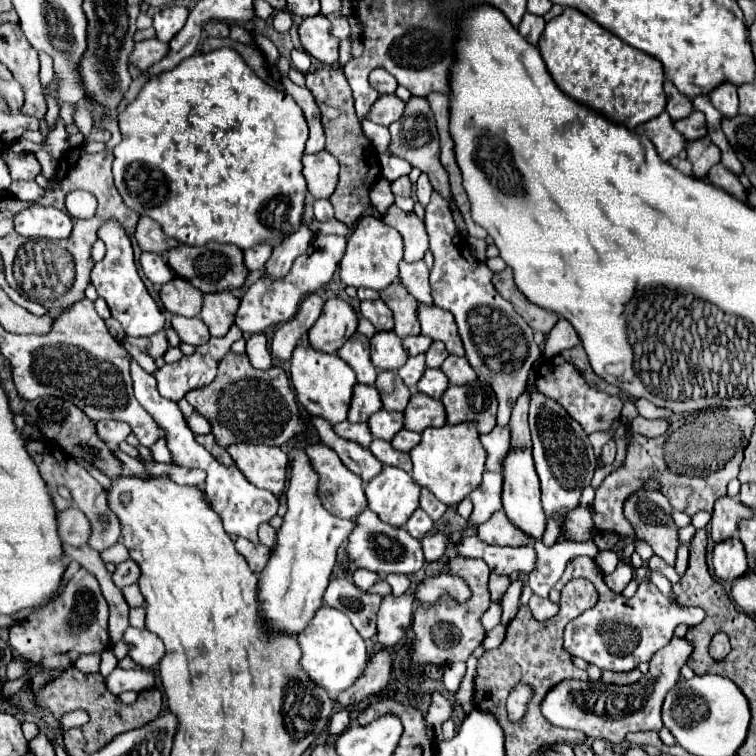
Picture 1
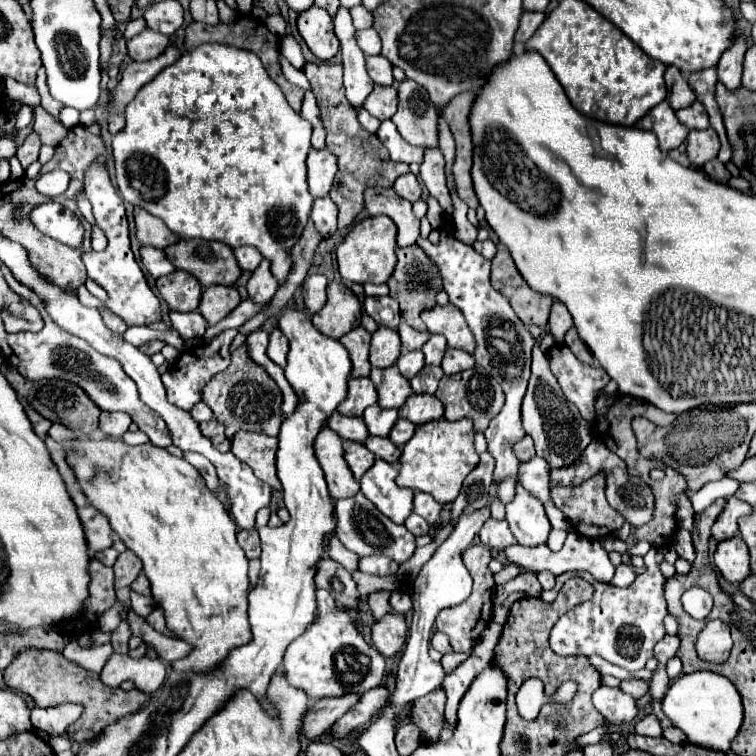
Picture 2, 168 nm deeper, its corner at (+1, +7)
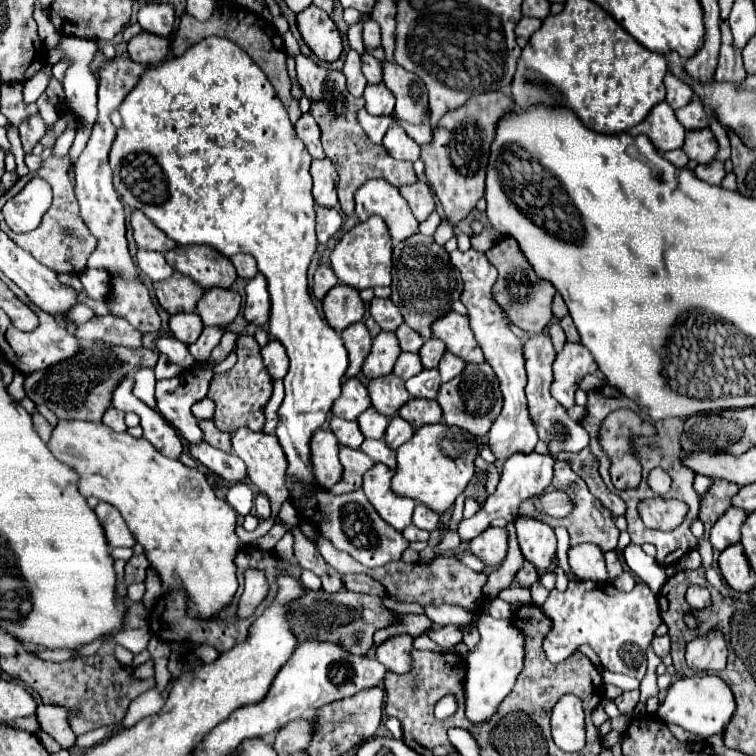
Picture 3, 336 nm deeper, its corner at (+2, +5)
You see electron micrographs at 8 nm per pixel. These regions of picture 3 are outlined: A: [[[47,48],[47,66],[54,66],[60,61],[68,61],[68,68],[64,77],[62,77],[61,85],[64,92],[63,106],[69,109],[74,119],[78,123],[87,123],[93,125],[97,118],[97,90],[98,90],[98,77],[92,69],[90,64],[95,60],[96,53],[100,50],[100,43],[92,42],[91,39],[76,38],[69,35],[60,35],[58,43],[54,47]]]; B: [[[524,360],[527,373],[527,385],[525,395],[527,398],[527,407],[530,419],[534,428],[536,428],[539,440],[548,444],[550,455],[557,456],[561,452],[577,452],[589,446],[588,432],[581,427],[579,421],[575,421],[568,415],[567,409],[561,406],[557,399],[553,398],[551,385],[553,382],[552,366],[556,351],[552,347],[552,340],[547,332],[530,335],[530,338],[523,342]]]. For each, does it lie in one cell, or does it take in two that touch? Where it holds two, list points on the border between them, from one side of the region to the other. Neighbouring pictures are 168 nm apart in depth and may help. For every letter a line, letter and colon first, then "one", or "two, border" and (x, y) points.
A: one
B: one

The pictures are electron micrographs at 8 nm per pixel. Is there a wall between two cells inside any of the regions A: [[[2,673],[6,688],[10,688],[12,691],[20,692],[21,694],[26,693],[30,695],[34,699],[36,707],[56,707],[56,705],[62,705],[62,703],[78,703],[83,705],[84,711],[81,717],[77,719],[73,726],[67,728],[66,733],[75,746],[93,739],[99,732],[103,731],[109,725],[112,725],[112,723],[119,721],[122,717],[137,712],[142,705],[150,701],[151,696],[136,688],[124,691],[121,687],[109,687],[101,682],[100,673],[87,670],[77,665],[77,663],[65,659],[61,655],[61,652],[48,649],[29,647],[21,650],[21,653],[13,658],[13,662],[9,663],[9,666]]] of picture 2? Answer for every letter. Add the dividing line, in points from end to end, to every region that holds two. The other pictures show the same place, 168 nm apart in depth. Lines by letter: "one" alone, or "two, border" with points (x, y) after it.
A: one

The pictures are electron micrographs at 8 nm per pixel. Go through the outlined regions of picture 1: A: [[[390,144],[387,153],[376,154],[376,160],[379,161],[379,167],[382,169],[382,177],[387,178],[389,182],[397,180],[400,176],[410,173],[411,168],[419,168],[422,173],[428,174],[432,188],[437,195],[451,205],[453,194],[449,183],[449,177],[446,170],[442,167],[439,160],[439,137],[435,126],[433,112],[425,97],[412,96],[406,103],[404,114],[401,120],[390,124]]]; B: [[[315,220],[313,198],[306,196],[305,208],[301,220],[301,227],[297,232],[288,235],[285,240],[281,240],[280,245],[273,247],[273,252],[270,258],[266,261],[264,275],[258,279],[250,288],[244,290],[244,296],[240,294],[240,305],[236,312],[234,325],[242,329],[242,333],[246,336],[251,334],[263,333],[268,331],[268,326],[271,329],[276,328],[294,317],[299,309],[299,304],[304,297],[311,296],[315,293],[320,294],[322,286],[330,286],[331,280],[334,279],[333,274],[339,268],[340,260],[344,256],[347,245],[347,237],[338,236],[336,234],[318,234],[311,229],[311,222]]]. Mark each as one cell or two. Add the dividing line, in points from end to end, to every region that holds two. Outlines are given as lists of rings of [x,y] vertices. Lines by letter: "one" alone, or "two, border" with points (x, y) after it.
A: two, border (386, 153), (401, 157), (412, 166)
B: two, border (315, 235), (307, 244), (306, 251), (291, 264), (281, 277), (271, 278), (264, 275)

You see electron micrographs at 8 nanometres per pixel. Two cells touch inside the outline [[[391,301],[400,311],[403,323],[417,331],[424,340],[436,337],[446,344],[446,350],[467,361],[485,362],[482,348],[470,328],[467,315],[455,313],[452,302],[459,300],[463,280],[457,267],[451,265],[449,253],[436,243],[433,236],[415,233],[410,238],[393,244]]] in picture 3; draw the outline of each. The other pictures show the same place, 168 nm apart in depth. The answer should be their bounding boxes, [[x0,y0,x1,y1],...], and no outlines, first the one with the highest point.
[[391,233,463,340],[431,311,485,363]]

